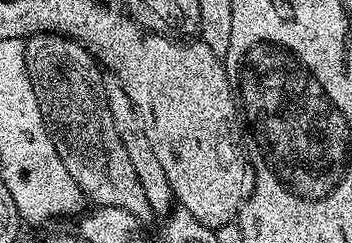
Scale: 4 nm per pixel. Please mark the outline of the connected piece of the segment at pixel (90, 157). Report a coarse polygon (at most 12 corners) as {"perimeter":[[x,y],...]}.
{"perimeter":[[33,34],[26,71],[68,176],[146,224],[99,63]]}

